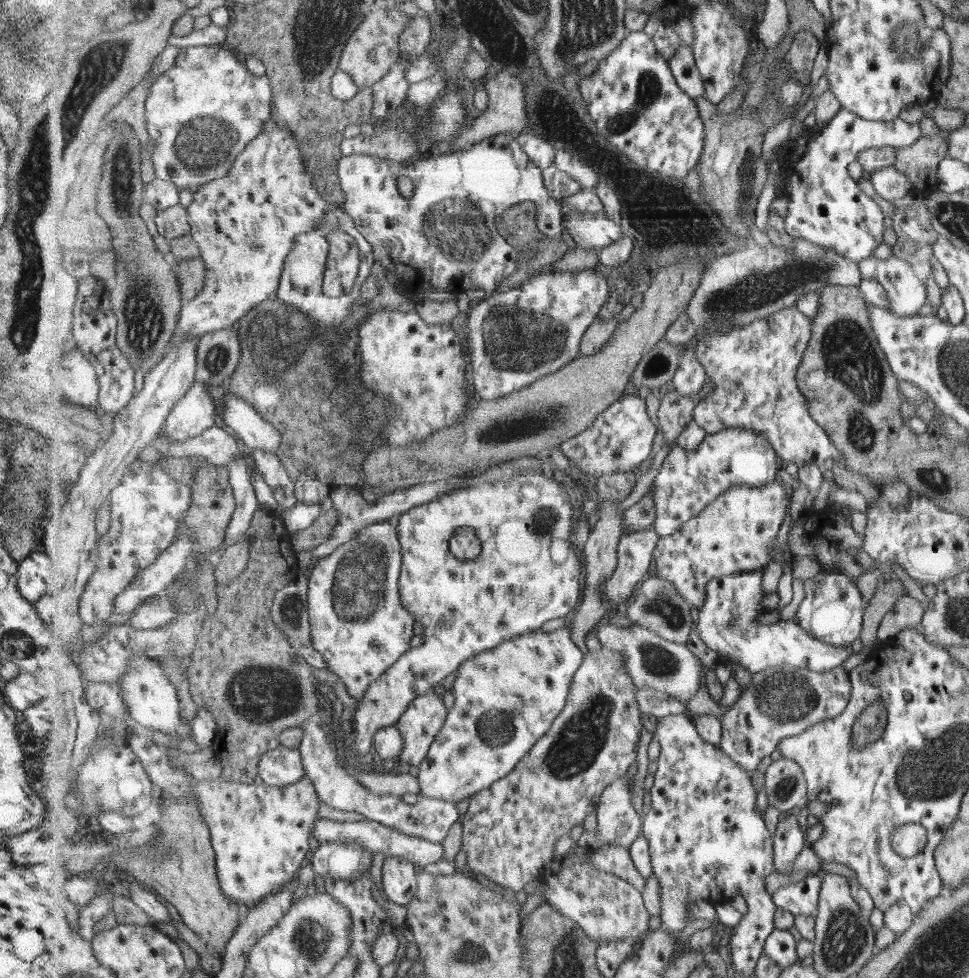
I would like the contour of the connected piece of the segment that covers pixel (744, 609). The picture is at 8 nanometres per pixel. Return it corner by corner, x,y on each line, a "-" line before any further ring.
758,568
757,570
738,572
729,576
720,576
721,578
715,578
708,584
705,604
703,604
698,612
696,628
706,646
716,652
717,664
727,664
725,658
728,656
736,664
743,666
750,674
757,674
764,670
767,671
768,668
784,666
825,672
845,664
854,655
853,646
838,647
819,640
812,634
809,634
798,622
760,624
757,621
759,612
769,610
763,607
763,596
767,593
763,590
764,576
765,568

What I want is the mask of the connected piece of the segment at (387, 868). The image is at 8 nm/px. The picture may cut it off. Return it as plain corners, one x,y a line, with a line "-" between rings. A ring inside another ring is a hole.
389,857
382,871
383,888
388,900
407,908
418,891
420,869
409,860

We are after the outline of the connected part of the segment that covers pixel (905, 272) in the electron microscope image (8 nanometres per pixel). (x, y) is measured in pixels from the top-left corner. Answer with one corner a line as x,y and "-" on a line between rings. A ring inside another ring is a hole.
870,256
858,263
862,270
863,279
879,279
888,292
889,301
893,315
897,317
912,318
919,316
919,310
931,304
931,296
927,296
927,279
915,274
914,268
902,259
891,257
889,260
881,260
875,256

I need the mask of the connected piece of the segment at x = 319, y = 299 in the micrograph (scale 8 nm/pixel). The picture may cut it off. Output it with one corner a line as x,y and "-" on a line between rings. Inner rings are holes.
337,207
331,213
327,213
320,224
321,226
315,228
314,231
298,236
293,250
287,255
277,294
279,300
283,300
283,304
291,304
293,308
299,308
301,312
307,312
307,316
311,316
311,320
317,321
310,322
314,331
317,331
316,326
319,328
335,328
335,326
343,326
345,324
345,320
353,314
353,306
358,298
362,296
362,286
370,278
371,268
376,262
372,244
356,227
353,217
343,211
341,207
-
335,229
343,229
347,234
354,236
359,242
358,245
362,254
362,266
360,267
354,290
351,294
340,298
326,296
323,288
326,263
330,253
330,242
326,236

